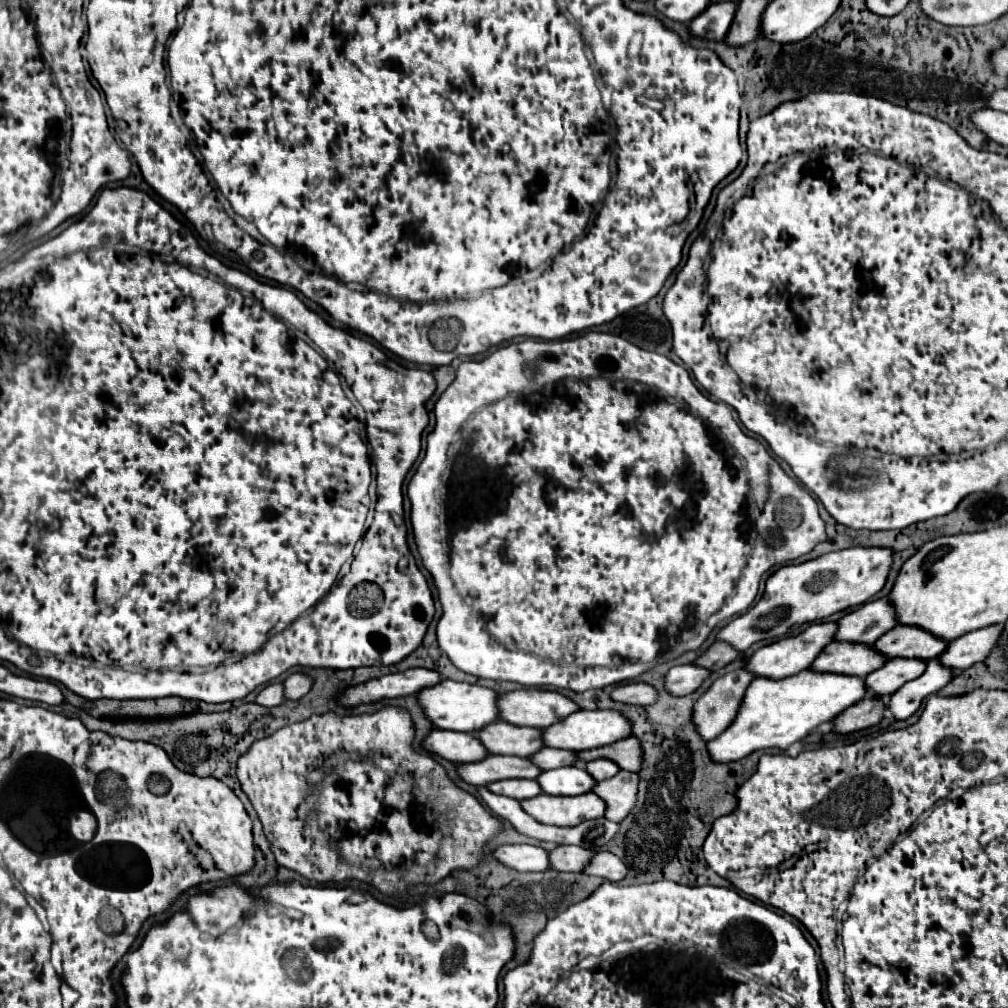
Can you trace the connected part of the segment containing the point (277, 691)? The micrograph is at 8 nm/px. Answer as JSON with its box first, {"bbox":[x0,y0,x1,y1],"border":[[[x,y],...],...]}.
{"bbox":[255,683,283,707],"border":[[[283,683],[267,685],[267,687],[255,697],[255,703],[261,705],[261,707],[275,707],[275,705],[281,705],[281,703],[283,703]]]}

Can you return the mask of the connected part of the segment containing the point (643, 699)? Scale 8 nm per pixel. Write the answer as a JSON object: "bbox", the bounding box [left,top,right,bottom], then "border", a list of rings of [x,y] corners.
{"bbox":[611,683,657,705],"border":[[[629,683],[615,687],[611,691],[611,699],[629,705],[651,705],[657,699],[657,691],[647,683]]]}

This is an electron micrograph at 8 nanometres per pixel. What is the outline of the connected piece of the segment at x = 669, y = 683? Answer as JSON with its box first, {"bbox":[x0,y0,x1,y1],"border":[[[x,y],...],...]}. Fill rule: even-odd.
{"bbox":[663,665,711,697],"border":[[[679,665],[671,667],[663,677],[663,687],[673,697],[683,697],[693,693],[711,673],[697,665]]]}

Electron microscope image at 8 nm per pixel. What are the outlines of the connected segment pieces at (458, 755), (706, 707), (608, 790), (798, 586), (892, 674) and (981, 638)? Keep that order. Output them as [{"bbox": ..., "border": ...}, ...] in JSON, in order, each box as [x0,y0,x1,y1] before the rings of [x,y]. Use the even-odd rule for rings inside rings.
[{"bbox":[421,729,487,763],"border":[[[431,729],[431,733],[421,741],[421,747],[431,755],[439,755],[455,763],[471,763],[487,757],[487,751],[479,743],[479,739],[475,739],[475,735],[459,731]]]},{"bbox":[691,669,751,741],"border":[[[735,669],[723,677],[717,677],[699,701],[695,701],[691,721],[695,721],[695,731],[703,737],[703,741],[715,739],[731,725],[751,681],[751,673],[745,669]]]},{"bbox":[593,771,637,823],"border":[[[621,771],[613,779],[597,783],[593,791],[607,805],[605,817],[615,821],[615,823],[621,823],[627,817],[627,813],[633,809],[633,805],[635,805],[637,773]]]},{"bbox":[717,547,893,651],"border":[[[849,547],[799,565],[779,567],[771,577],[767,577],[765,593],[759,603],[719,629],[717,641],[741,651],[749,649],[757,641],[781,637],[793,625],[811,623],[843,609],[863,605],[883,589],[891,567],[891,555],[893,551],[881,547]]]},{"bbox":[865,659,927,697],"border":[[[889,659],[883,667],[879,667],[877,671],[869,673],[865,677],[865,689],[867,693],[871,691],[873,697],[885,697],[885,695],[893,695],[903,683],[917,679],[919,675],[923,675],[927,663],[915,659]]]},{"bbox":[937,625,1001,669],"border":[[[991,625],[953,639],[947,645],[947,649],[937,657],[939,663],[943,663],[949,669],[967,669],[977,661],[983,661],[995,647],[999,629],[1001,625]]]}]

